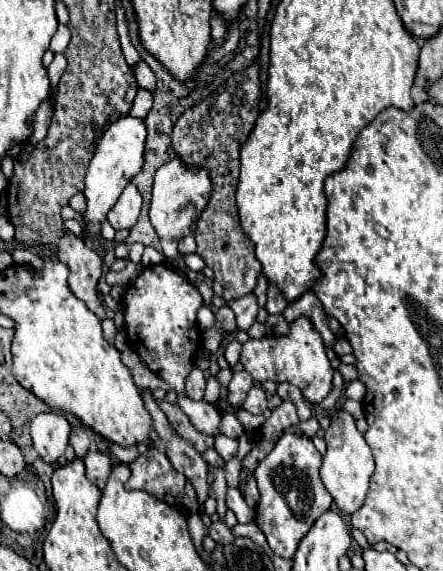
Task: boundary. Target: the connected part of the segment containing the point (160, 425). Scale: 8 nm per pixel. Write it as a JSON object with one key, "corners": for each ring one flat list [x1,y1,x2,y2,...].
{"corners":[[142,389,144,391,144,401,146,401,146,409,150,411,152,419,154,419,154,427,156,433,160,437,160,443,164,445,164,453,168,455,172,467,180,473,184,473,188,477,188,481,192,483,192,487,196,489,198,495,198,513,204,513,204,503,210,497,210,485,206,481,206,461,202,459,202,455,196,451,196,447,192,447,192,443,184,443,184,439,176,439,176,435,172,435,172,427,168,427,168,419,164,419,164,413,158,407,158,401,152,397,150,389]]}

